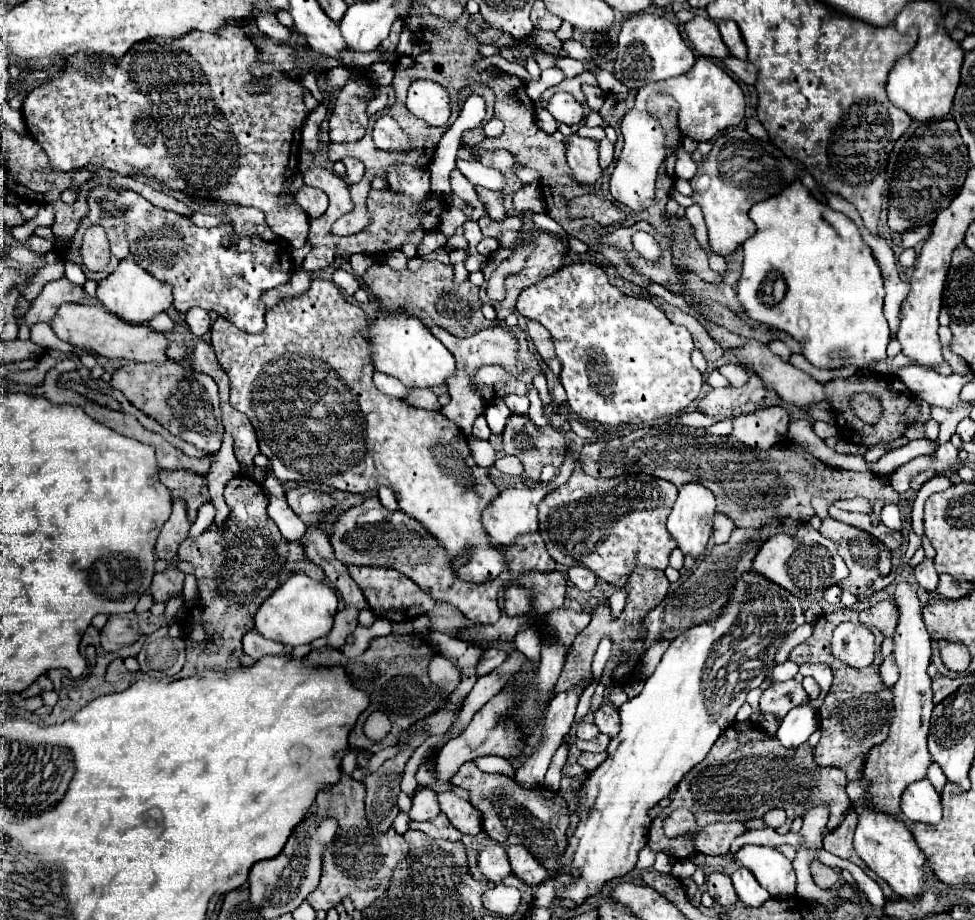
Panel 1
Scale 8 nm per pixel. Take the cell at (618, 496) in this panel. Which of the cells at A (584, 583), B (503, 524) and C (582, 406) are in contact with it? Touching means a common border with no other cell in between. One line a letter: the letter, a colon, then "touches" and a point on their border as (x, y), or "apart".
A: touches (585, 567)
B: touches (549, 493)
C: apart

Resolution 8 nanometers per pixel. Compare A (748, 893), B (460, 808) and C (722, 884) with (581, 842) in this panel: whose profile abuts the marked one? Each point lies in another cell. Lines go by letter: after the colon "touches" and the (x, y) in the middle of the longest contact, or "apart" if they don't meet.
A: apart
B: apart
C: apart

